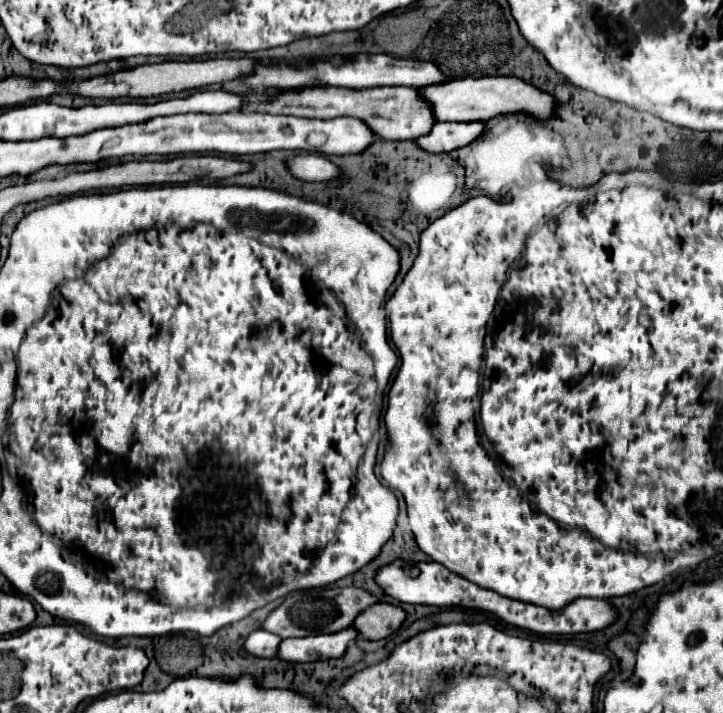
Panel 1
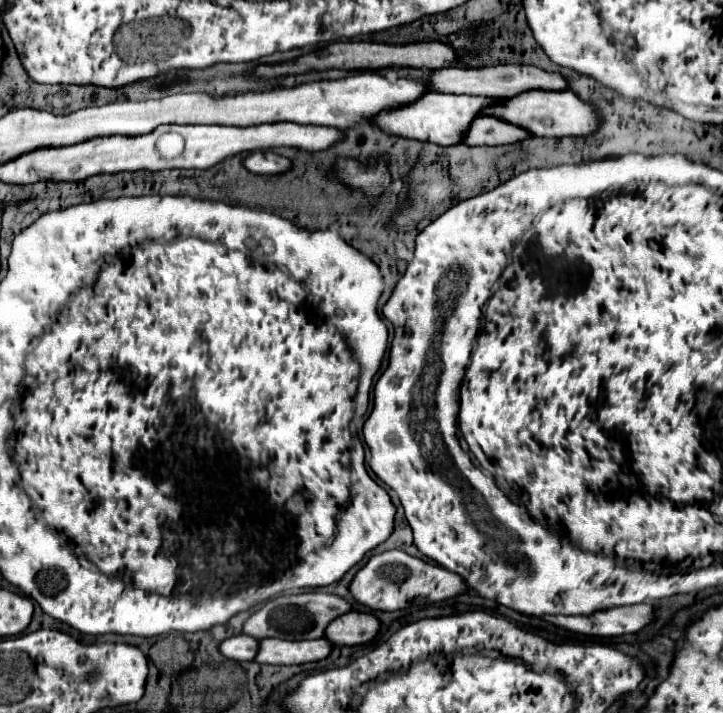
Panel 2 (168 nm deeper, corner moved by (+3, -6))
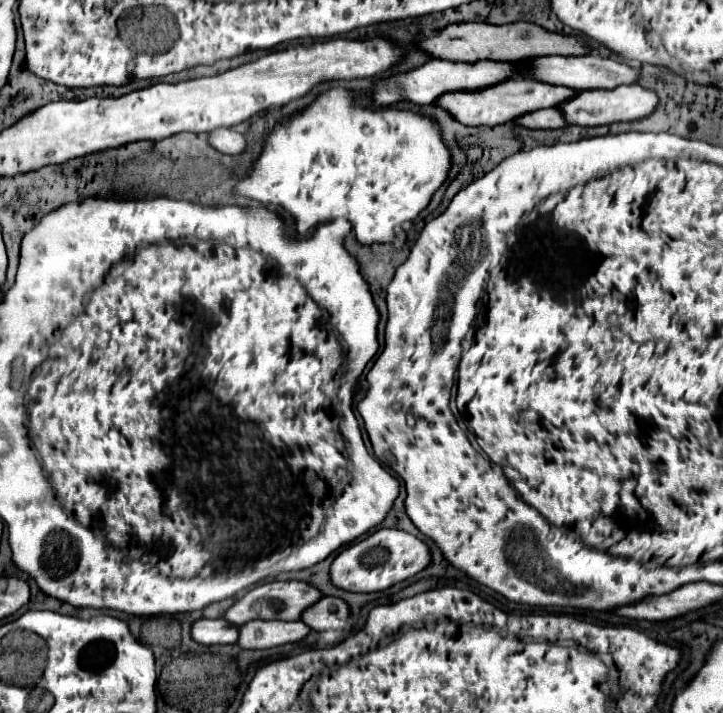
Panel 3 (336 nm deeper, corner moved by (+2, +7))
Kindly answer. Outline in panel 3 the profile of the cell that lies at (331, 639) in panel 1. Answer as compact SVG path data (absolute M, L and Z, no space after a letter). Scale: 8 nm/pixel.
M255 619L239 627L237 645L241 649L271 649L303 639L311 629L303 621L263 621Z

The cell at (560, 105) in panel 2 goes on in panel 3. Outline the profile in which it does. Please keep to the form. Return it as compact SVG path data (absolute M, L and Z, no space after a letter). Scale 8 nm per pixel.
M623 85L611 91L581 91L579 99L573 99L571 103L561 103L559 107L565 111L569 125L595 127L595 125L609 125L615 121L637 121L649 117L651 113L655 113L657 105L659 97L653 89L645 89L641 85Z

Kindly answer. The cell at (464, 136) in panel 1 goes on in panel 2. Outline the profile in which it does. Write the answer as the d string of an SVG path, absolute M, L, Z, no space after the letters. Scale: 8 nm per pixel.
M480 116L470 124L466 134L462 136L462 144L466 144L466 146L502 146L502 144L520 142L528 136L530 136L530 132L526 132L524 128L518 128L514 124L508 124L508 122L492 118L492 116Z

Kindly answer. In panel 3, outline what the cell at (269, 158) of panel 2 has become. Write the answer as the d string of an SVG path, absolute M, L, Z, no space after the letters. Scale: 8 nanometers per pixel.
M217 129L217 131L209 133L207 141L211 147L215 147L217 151L227 153L227 155L237 155L245 149L243 135L233 131L233 129Z

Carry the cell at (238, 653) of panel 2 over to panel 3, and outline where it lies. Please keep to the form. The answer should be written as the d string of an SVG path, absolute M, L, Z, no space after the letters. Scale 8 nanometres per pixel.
M197 619L191 625L191 639L199 645L227 645L237 643L239 629L225 619Z

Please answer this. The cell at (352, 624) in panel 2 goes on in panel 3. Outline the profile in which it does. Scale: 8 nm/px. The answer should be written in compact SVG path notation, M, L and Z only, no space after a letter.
M321 597L315 605L307 607L301 613L301 621L313 631L327 631L335 629L341 631L347 625L349 607L343 599L337 597Z

